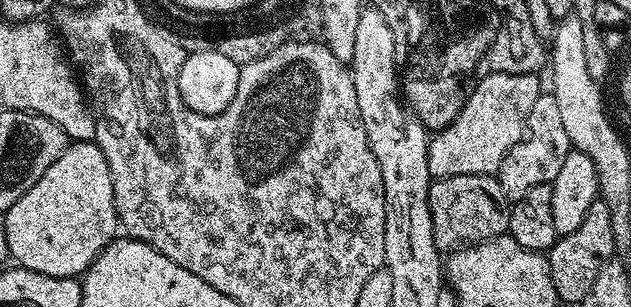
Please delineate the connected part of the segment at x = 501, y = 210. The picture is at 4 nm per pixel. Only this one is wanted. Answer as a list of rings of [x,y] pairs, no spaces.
[[[458,175],[436,179],[429,189],[427,204],[429,217],[433,221],[433,241],[439,246],[440,252],[450,253],[460,247],[483,243],[487,239],[507,234],[512,200],[507,199],[505,193],[501,193],[501,185],[495,175]]]

